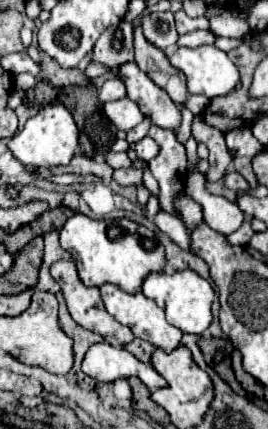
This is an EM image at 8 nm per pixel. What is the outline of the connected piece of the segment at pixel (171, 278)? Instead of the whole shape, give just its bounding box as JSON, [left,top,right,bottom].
[142,270,214,334]

